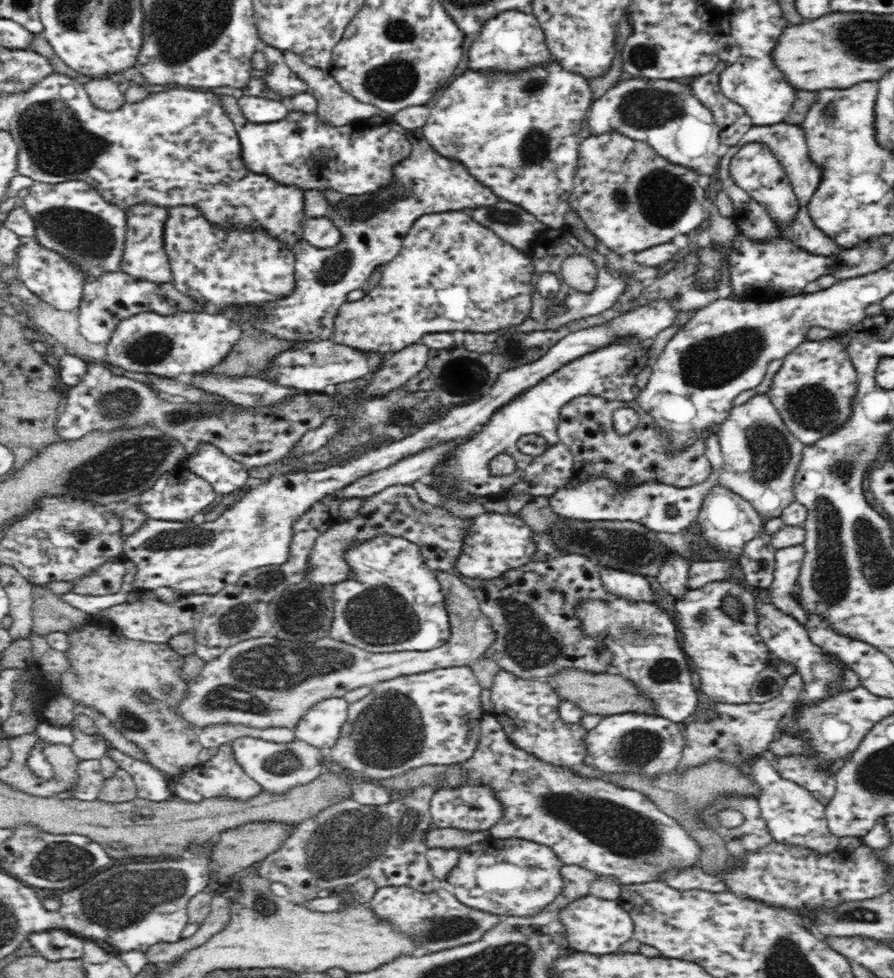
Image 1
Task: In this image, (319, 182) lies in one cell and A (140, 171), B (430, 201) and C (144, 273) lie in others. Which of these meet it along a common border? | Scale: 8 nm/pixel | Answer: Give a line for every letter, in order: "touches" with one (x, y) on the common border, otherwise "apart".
A: touches (260, 173)
B: touches (391, 170)
C: apart

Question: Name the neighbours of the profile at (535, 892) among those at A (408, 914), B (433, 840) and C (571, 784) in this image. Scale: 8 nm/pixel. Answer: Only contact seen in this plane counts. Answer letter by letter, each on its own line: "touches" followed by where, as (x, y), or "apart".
A: touches (475, 908)
B: touches (474, 842)
C: touches (532, 841)

